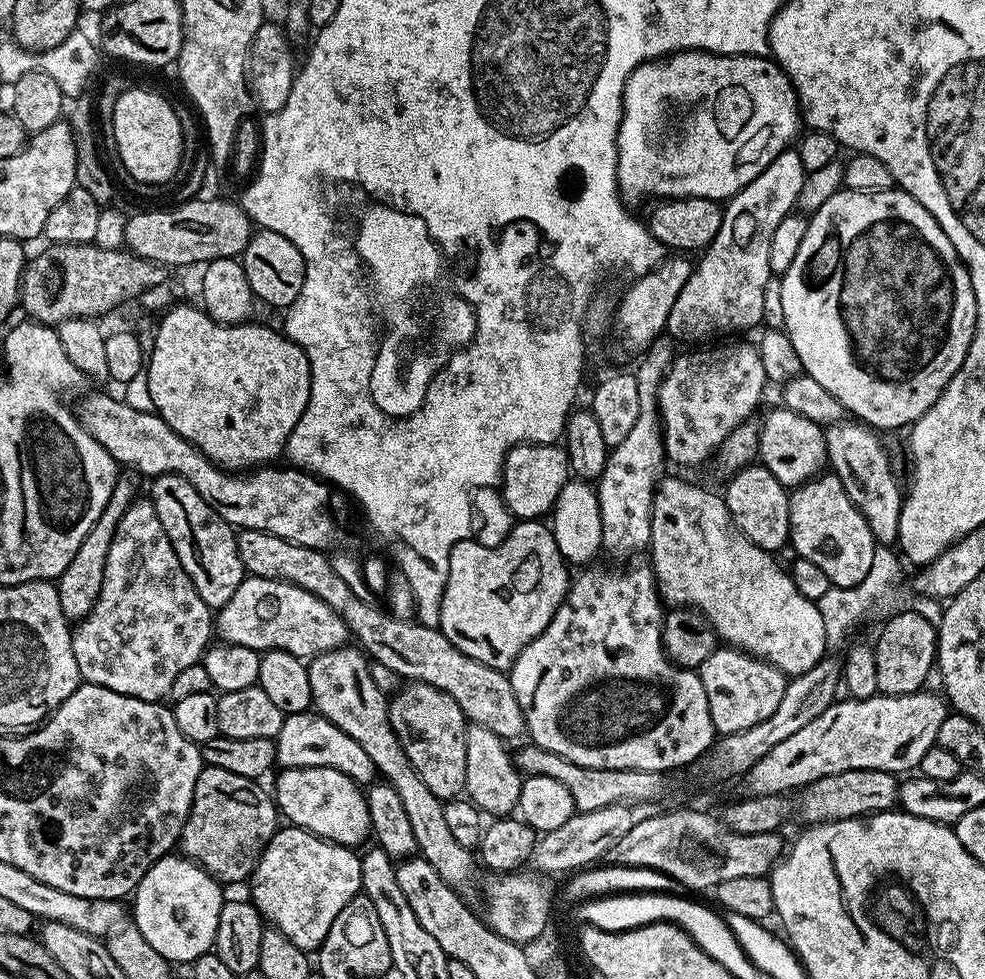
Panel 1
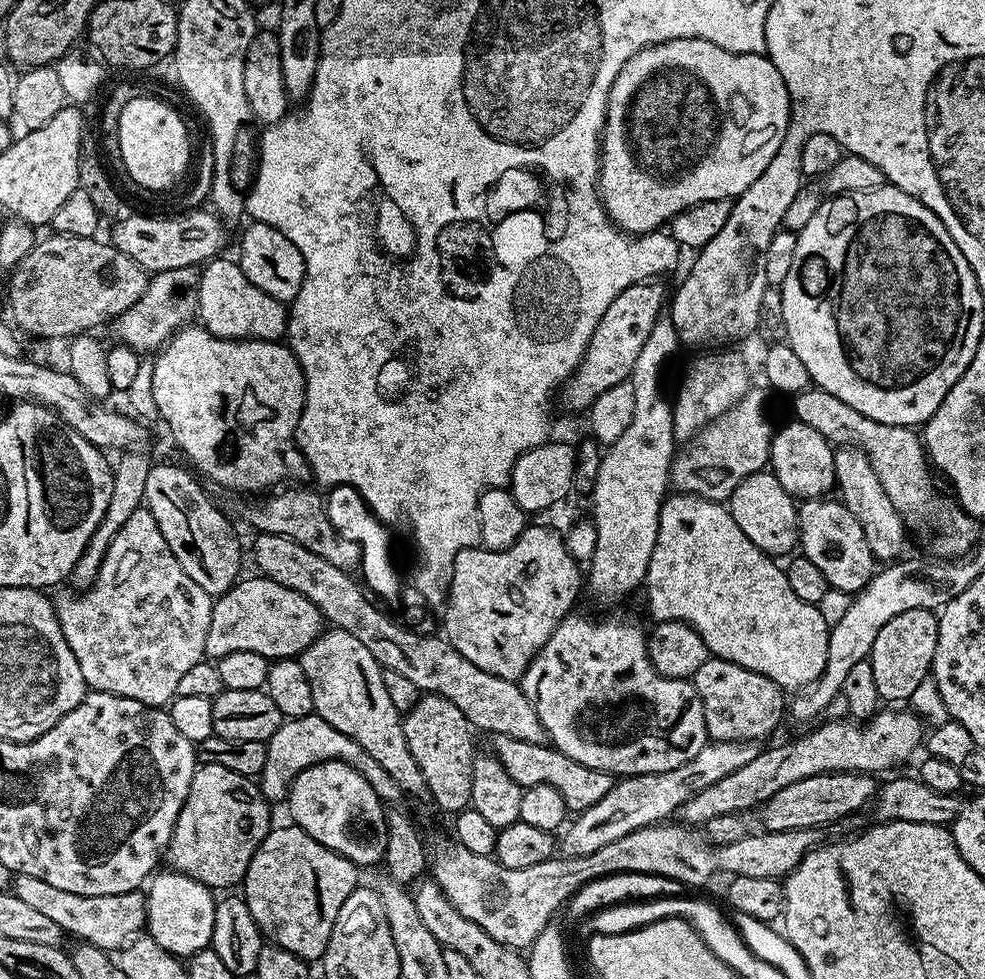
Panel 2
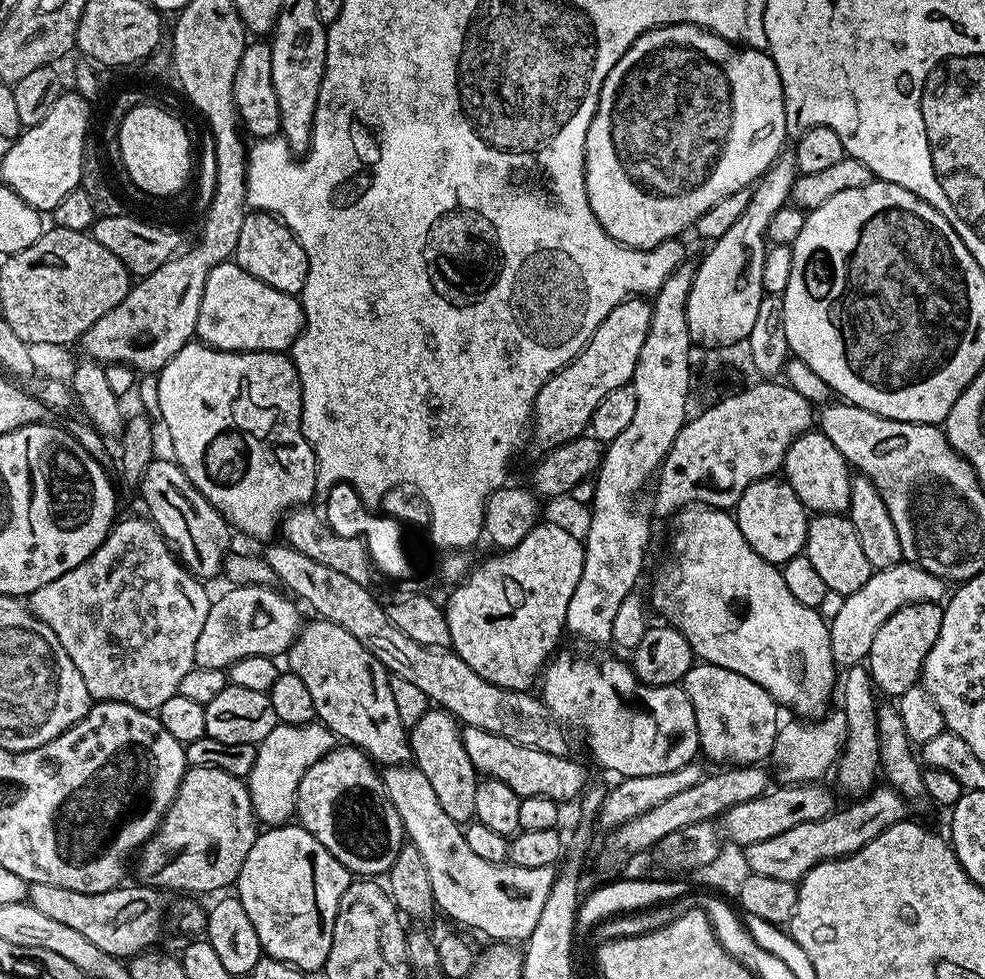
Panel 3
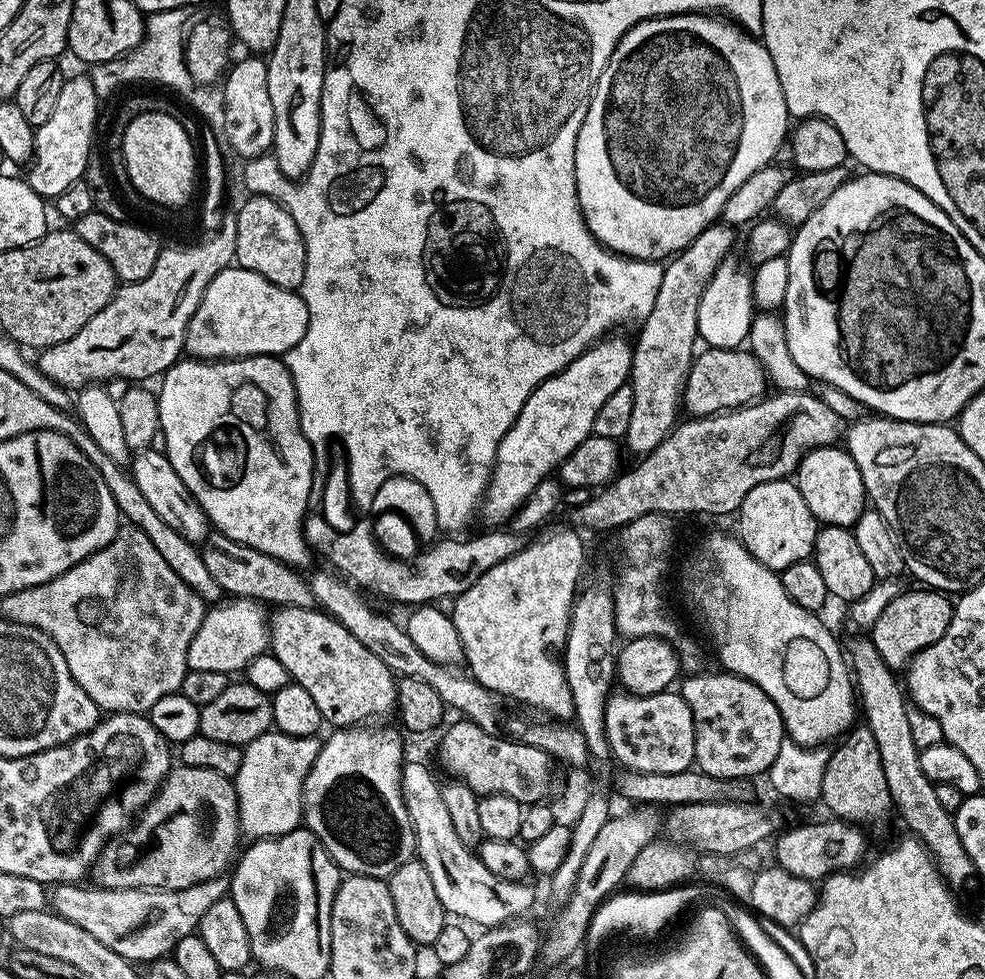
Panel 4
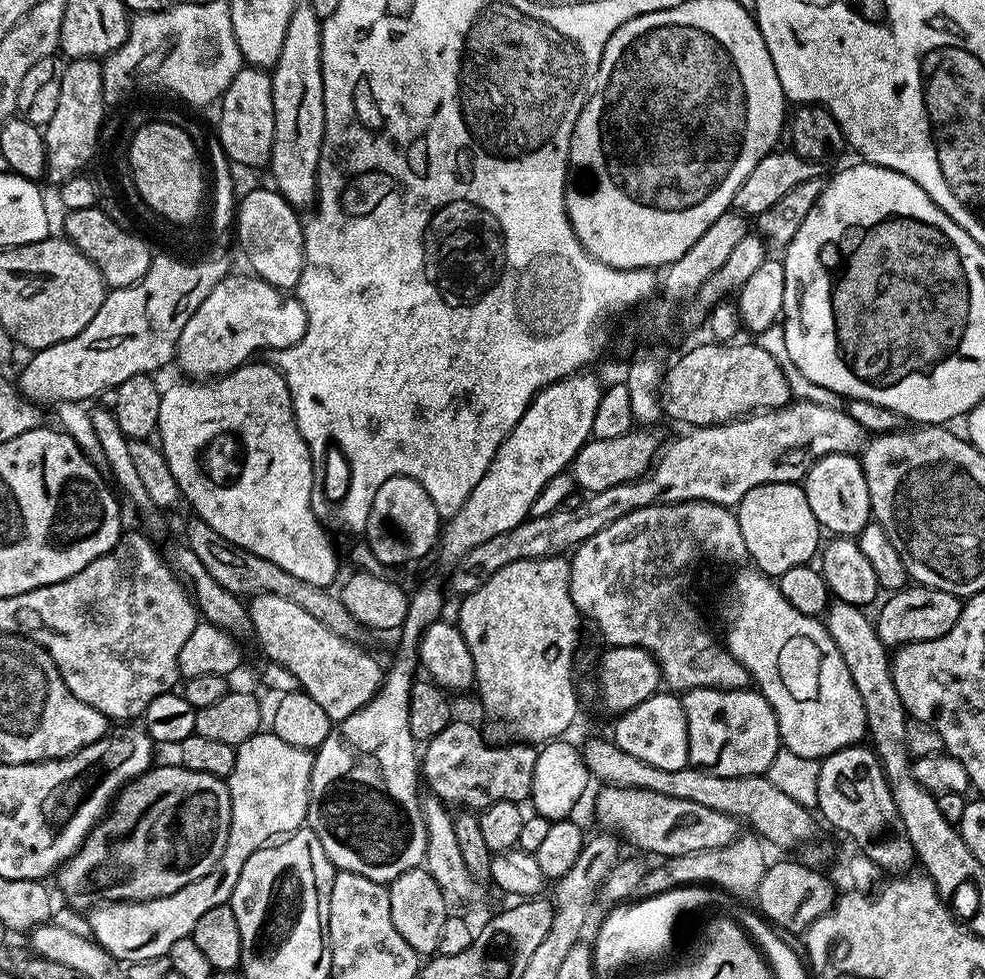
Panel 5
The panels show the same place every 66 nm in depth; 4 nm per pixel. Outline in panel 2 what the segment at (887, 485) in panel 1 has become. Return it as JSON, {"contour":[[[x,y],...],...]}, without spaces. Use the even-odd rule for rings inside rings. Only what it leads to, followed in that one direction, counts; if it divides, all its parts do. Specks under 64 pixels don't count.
{"contour":[[[837,447],[834,451],[834,468],[839,499],[846,506],[846,510],[850,510],[854,518],[858,518],[858,526],[862,526],[862,534],[866,537],[866,546],[870,546],[870,554],[878,562],[899,561],[905,555],[904,520],[898,510],[894,510],[886,490],[882,490],[882,482],[878,482],[878,474],[874,474],[874,466],[870,466],[868,455],[859,448]]]}

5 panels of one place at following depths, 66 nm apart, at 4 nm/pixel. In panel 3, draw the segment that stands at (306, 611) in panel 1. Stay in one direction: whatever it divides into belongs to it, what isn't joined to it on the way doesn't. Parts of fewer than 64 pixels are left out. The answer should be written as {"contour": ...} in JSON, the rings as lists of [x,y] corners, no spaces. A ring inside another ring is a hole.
{"contour":[[[242,584],[229,587],[220,597],[215,597],[202,625],[202,634],[198,634],[198,643],[194,646],[194,658],[197,668],[231,668],[232,664],[242,658],[251,656],[270,656],[280,658],[287,653],[288,647],[295,642],[302,627],[297,601],[289,598],[283,591],[275,592],[275,587],[267,584]]]}

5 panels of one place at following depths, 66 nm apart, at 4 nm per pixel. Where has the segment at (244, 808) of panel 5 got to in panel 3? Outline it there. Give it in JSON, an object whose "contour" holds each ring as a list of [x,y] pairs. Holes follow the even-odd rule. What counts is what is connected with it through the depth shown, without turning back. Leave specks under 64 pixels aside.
{"contour":[[[319,722],[310,724],[277,723],[276,728],[270,730],[270,734],[266,734],[266,738],[262,738],[262,742],[256,745],[254,766],[246,778],[252,809],[261,825],[283,826],[293,819],[298,786],[302,782],[306,770],[310,770],[310,766],[314,766],[314,762],[321,760],[328,752],[337,747],[337,744],[338,738],[335,734],[325,724]],[[50,882],[28,885],[27,903],[51,920],[63,922],[78,930],[78,934],[90,938],[98,950],[111,956],[131,958],[138,952],[151,949],[164,928],[164,900],[159,891],[147,886],[111,888],[102,894],[78,894],[78,890],[66,890],[62,886],[50,886]]]}

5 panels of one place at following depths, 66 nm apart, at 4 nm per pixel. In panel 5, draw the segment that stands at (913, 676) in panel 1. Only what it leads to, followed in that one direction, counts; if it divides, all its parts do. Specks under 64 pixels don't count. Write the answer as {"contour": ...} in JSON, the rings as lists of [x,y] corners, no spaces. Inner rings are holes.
{"contour":[[[917,584],[901,588],[886,599],[888,600],[884,604],[882,602],[879,605],[880,612],[878,616],[875,615],[874,623],[881,642],[887,648],[897,648],[901,644],[944,636],[957,624],[964,605],[959,596]]]}

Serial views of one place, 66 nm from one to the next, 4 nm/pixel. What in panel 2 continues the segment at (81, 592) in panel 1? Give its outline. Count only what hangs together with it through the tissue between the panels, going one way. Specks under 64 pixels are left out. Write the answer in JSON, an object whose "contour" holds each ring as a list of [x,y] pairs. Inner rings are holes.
{"contour":[[[124,450],[117,456],[120,457],[114,460],[112,489],[110,490],[110,502],[106,502],[106,514],[102,518],[102,522],[98,522],[94,534],[90,534],[90,542],[86,546],[86,550],[82,550],[74,570],[67,578],[67,583],[73,584],[76,587],[73,589],[76,590],[91,588],[96,583],[98,570],[103,566],[110,542],[114,542],[118,530],[122,530],[122,526],[126,526],[126,522],[130,522],[130,514],[134,514],[134,510],[138,510],[144,504],[146,478],[150,475],[154,463],[153,457],[143,456],[140,450]]]}

